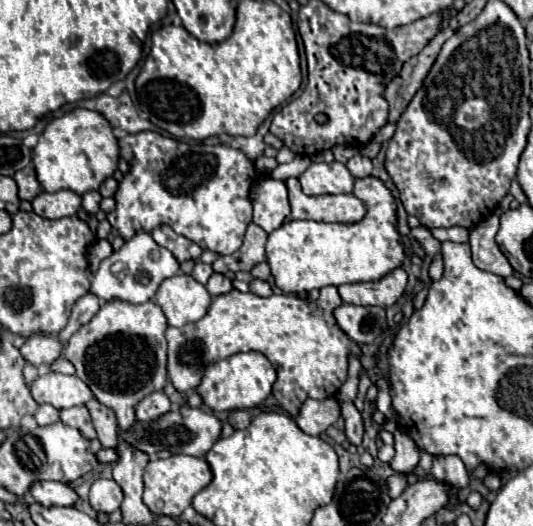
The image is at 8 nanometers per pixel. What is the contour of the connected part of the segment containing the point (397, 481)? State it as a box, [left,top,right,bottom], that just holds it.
[386,474,406,500]

